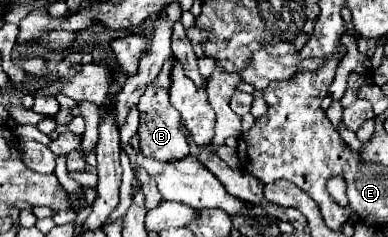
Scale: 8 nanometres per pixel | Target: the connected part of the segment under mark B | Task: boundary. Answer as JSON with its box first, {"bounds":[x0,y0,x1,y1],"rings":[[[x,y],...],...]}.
{"bounds":[139,58,189,162],"rings":[[[173,58],[165,62],[165,66],[161,68],[157,80],[153,84],[147,86],[145,94],[139,100],[139,112],[141,112],[141,126],[139,126],[139,136],[141,136],[141,152],[149,158],[157,158],[157,160],[165,160],[165,162],[173,162],[177,158],[185,158],[189,156],[189,144],[185,140],[183,134],[183,126],[181,126],[181,118],[177,114],[177,110],[173,110],[173,106],[169,104],[169,86],[171,86],[171,66],[173,66]]]}

